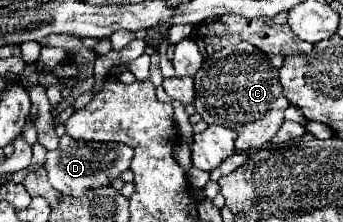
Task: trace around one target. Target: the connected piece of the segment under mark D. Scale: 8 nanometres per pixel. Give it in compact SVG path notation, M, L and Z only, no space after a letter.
M67 135L61 137L59 147L55 151L47 151L45 171L49 175L51 185L69 197L81 197L89 189L111 185L115 177L119 177L125 169L129 169L133 159L133 149L125 143L93 143L93 141L75 141Z

